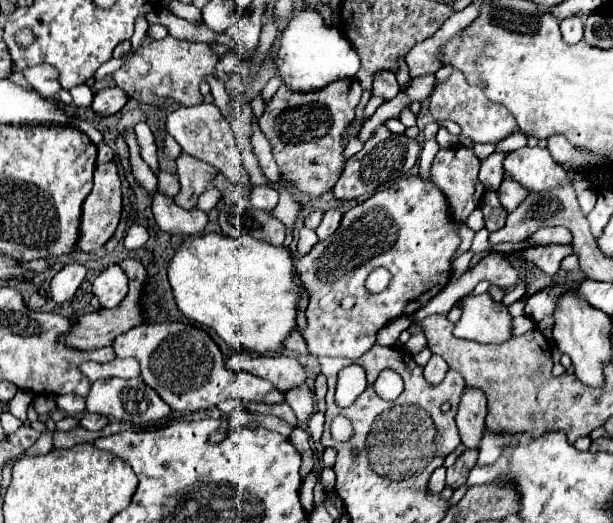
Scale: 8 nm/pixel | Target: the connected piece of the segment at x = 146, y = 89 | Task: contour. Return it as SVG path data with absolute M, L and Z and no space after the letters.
M167 35L161 41L137 47L131 55L127 55L125 63L111 73L111 77L129 97L137 99L143 105L169 109L177 103L181 107L191 107L203 101L203 95L199 93L199 83L205 75L213 73L215 65L217 57L207 43L191 43Z

